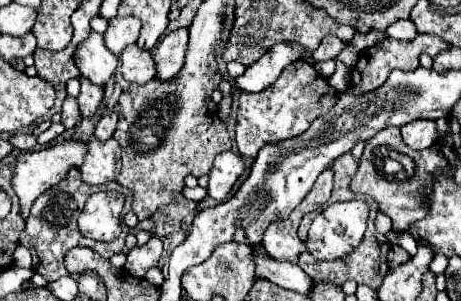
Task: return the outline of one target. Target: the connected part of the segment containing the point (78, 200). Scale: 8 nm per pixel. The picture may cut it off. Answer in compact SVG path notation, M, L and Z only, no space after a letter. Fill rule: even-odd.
M73 167L73 169L69 169L69 175L61 183L57 183L55 187L45 191L33 203L31 215L25 223L25 229L19 235L19 245L27 247L31 251L33 269L37 273L41 273L47 281L57 281L59 277L65 275L65 271L67 271L65 269L65 255L73 247L89 247L89 249L97 251L99 255L117 255L117 253L127 251L127 247L125 247L125 237L129 233L127 225L123 225L123 233L111 243L99 243L99 241L87 239L77 231L77 215L81 213L81 207L85 205L85 199L89 195L93 195L95 191L99 191L99 187L91 187L91 185L83 183L79 177L79 169Z

